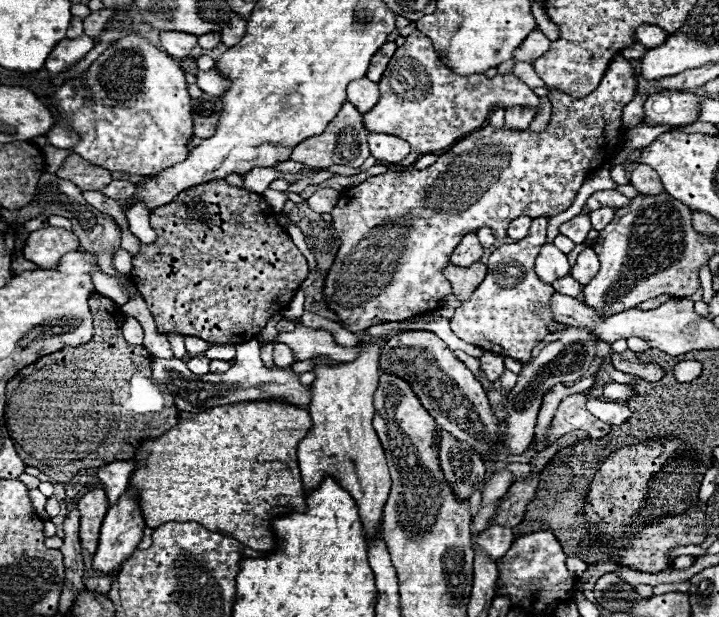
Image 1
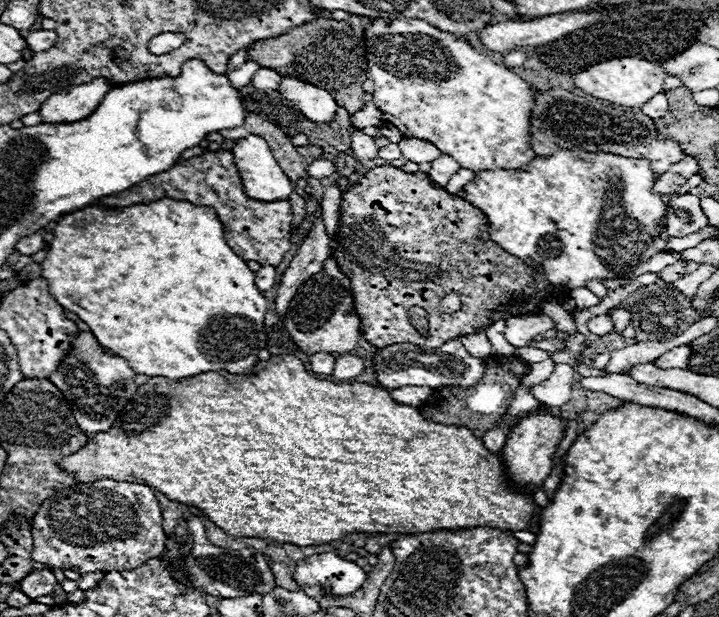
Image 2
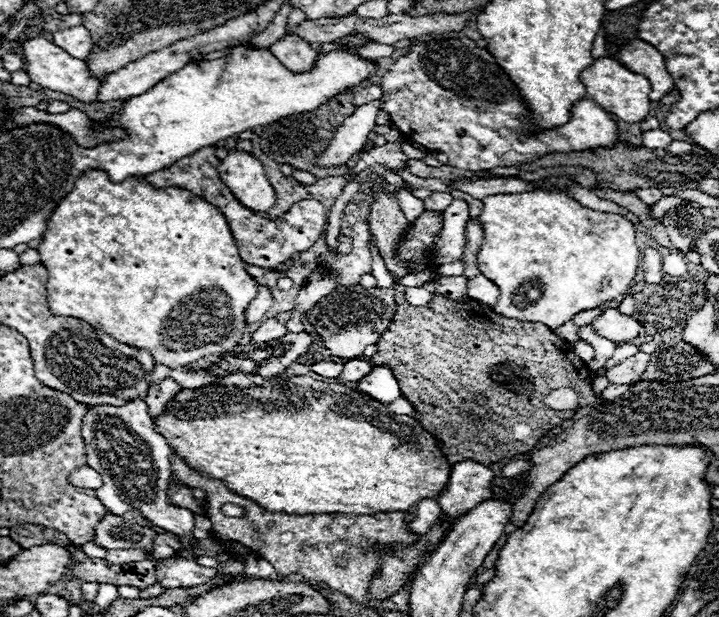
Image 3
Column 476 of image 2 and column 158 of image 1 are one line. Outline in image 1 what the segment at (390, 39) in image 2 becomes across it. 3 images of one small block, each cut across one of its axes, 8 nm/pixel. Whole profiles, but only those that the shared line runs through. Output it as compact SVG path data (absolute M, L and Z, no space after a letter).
M128 34L104 50L86 70L86 86L94 96L92 102L84 102L80 80L66 82L56 90L56 96L52 98L52 102L56 102L54 106L62 110L62 116L68 120L72 130L80 134L80 142L72 148L76 154L110 172L128 172L140 176L158 174L160 170L166 170L188 156L188 144L192 140L190 96L186 90L188 82L178 62L156 50L144 36Z

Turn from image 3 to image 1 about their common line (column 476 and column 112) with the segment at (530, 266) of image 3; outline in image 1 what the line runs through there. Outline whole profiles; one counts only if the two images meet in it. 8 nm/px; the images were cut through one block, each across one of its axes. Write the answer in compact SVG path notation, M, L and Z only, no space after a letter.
M118 248L114 254L112 254L112 266L120 272L120 274L130 274L128 272L128 252Z

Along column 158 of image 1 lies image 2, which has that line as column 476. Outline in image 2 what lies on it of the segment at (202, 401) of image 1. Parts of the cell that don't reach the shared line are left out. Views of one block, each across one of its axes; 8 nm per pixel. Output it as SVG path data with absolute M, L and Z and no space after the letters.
M460 338L444 342L440 348L418 348L416 344L392 344L384 346L376 352L374 370L382 384L382 388L394 390L400 386L428 386L428 388L444 388L444 386L474 386L486 370L486 360L470 358L466 354Z

